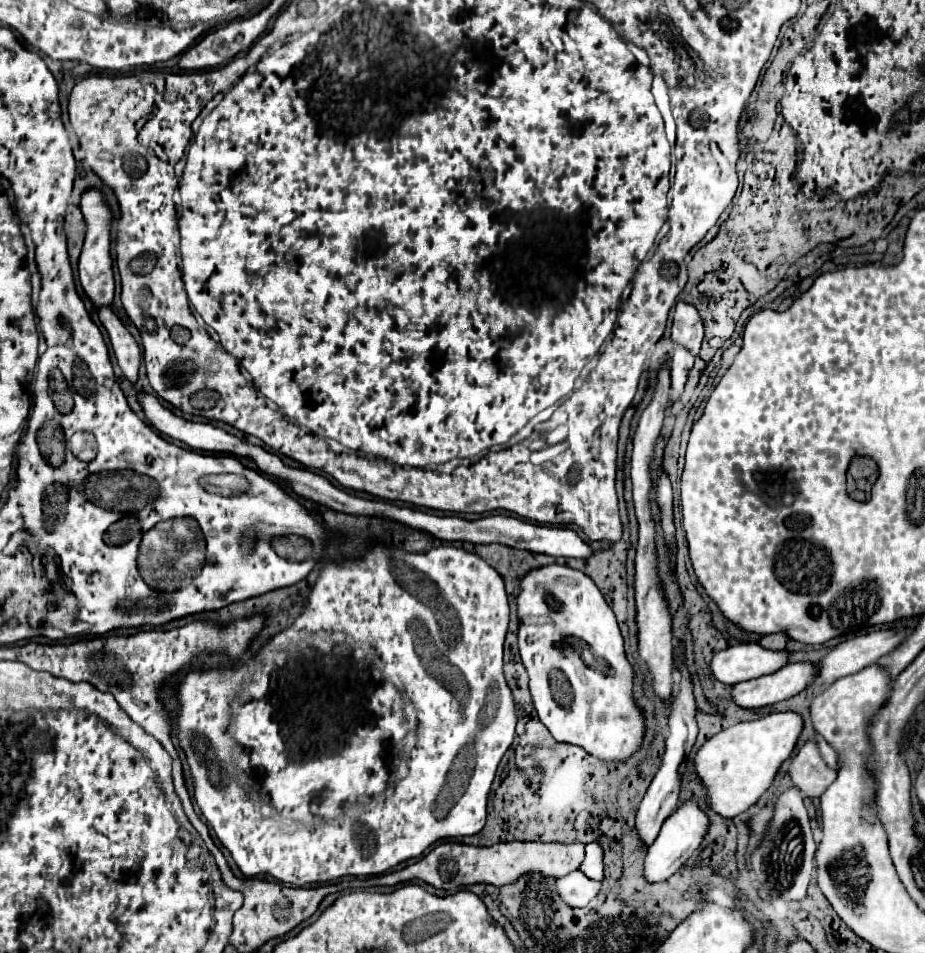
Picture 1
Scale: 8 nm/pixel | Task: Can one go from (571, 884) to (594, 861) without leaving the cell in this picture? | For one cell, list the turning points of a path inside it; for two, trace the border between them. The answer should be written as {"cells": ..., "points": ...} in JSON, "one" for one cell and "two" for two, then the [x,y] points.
{"cells":"two","points":[[579,870],[583,871],[583,874],[586,874],[587,878],[596,881],[602,880]]}

